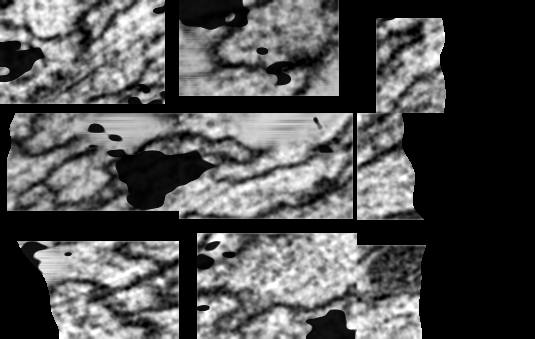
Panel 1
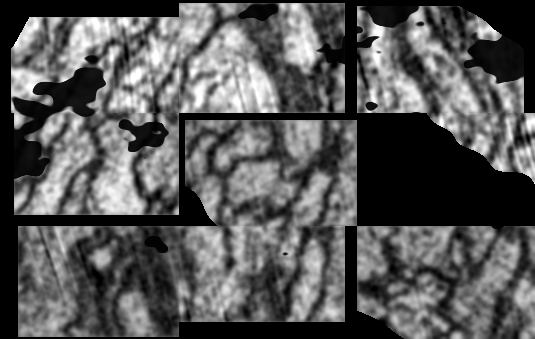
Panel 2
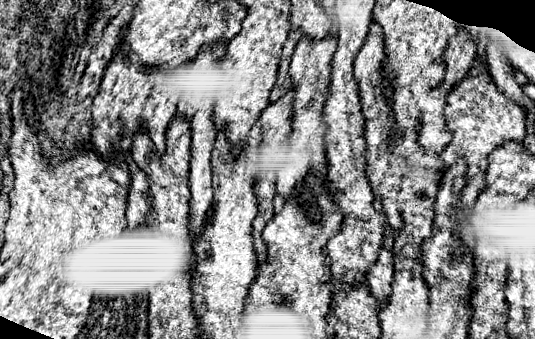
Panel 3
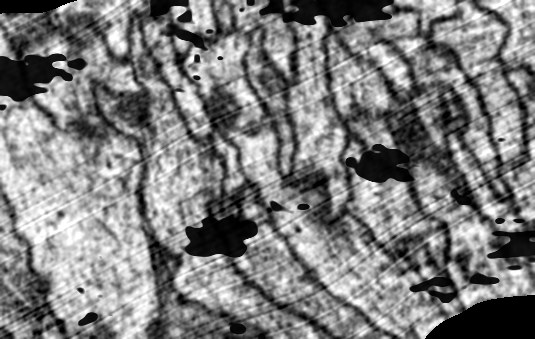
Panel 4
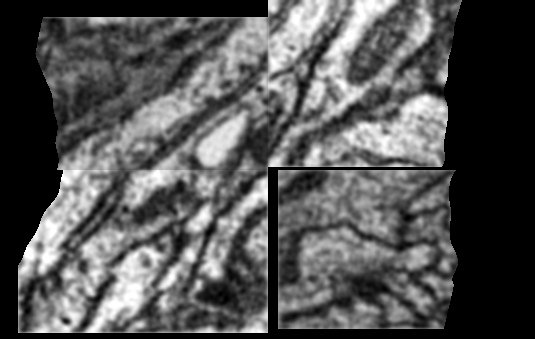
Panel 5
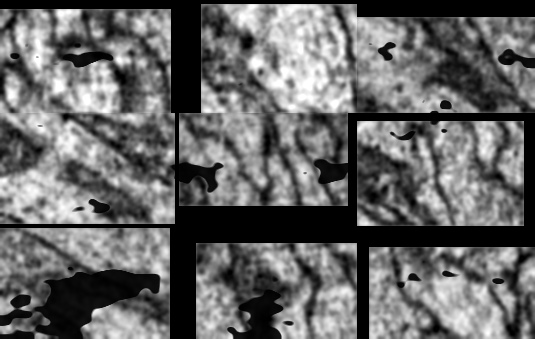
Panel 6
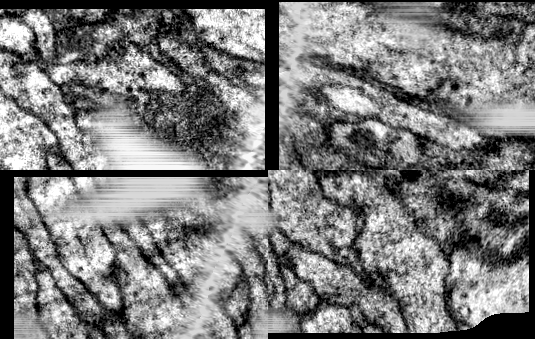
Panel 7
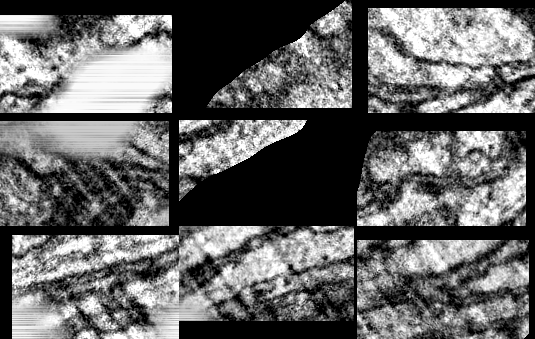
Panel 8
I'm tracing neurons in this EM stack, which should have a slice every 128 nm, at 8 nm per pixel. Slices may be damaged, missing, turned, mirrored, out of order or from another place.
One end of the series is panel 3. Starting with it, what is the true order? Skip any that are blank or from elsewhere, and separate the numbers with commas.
3, 1, 4, 2, 6, 7, 5, 8

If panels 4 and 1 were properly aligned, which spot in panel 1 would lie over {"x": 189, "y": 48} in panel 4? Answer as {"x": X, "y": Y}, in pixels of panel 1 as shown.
{"x": 100, "y": 262}

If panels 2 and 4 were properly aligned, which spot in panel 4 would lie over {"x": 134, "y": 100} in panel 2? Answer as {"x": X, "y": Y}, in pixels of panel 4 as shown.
{"x": 455, "y": 98}

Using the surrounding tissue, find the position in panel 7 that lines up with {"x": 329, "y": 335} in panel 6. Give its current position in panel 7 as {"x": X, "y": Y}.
{"x": 43, "y": 42}

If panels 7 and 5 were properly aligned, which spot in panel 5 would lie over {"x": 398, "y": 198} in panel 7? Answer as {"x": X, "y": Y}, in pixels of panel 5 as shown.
{"x": 326, "y": 107}

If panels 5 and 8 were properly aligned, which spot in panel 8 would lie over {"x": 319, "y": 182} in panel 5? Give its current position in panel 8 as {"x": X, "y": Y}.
{"x": 0, "y": 45}

